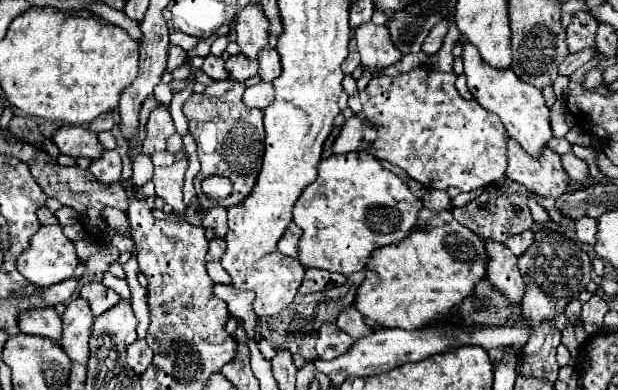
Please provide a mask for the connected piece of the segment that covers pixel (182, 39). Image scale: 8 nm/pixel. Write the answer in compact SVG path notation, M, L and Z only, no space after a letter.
M171 30L171 43L181 46L181 48L185 48L189 52L189 50L193 50L199 44L199 38L189 36L189 34L183 34L179 30Z

